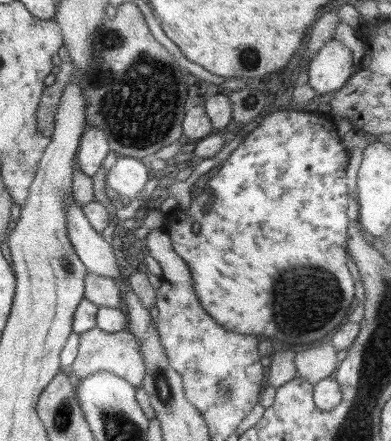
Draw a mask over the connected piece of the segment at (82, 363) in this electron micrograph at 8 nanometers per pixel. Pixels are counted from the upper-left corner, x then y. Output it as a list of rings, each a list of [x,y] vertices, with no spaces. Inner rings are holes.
[[[98,326],[80,334],[79,351],[76,360],[69,370],[75,379],[95,375],[98,371],[108,371],[128,381],[135,389],[142,388],[146,378],[146,365],[141,353],[141,343],[136,336],[124,329],[118,332],[102,331]]]

